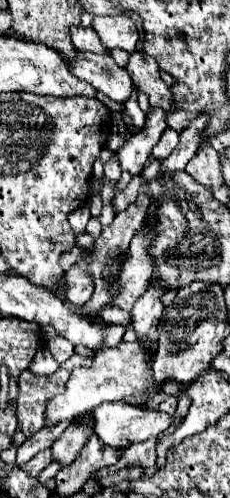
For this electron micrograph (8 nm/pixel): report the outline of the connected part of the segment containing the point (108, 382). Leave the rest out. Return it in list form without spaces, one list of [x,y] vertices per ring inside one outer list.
[[[121,341],[117,347],[103,347],[99,353],[95,353],[93,365],[73,369],[63,395],[55,395],[47,401],[45,427],[53,427],[61,421],[71,421],[79,413],[91,413],[103,401],[121,401],[125,395],[143,395],[151,387],[161,387],[153,379],[153,371],[147,369],[147,365],[151,365],[147,361],[151,361],[151,355],[139,341]]]

